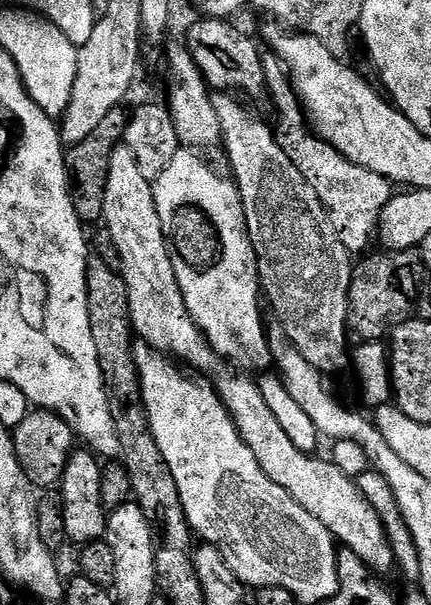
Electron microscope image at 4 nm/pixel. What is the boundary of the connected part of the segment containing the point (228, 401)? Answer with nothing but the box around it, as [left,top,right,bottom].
[102,144,397,576]

